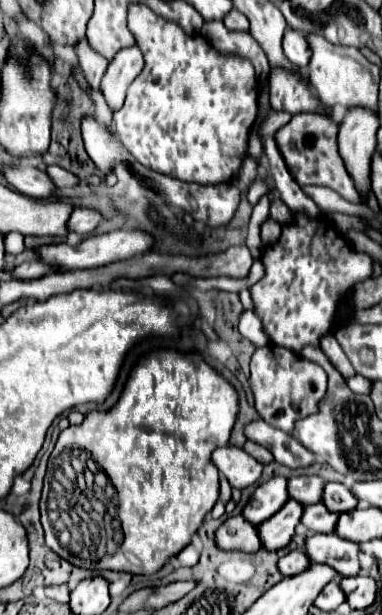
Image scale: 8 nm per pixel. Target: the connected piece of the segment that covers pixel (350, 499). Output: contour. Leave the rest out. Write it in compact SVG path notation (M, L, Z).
M327 483L325 493L323 493L323 505L333 513L343 513L343 511L355 509L357 499L355 499L355 495L351 495L351 491L345 485Z

